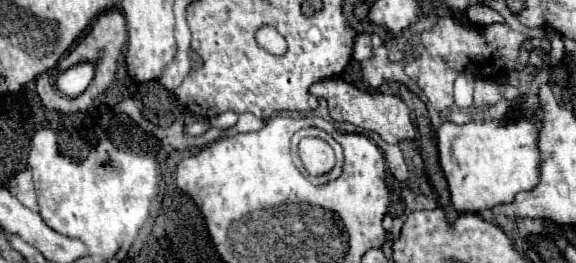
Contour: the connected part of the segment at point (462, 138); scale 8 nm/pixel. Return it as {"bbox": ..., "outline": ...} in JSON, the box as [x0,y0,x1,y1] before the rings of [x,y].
{"bbox":[437,121,539,213],"outline":[[[445,121],[437,129],[439,165],[449,185],[451,203],[461,213],[481,213],[501,203],[511,203],[519,191],[531,191],[539,183],[539,149],[537,149],[537,127],[529,121],[499,123],[449,123]]]}

